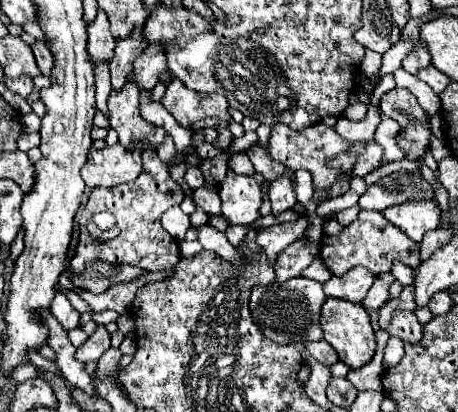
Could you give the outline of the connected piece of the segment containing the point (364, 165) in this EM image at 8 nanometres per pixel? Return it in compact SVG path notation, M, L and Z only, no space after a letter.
M366 142L366 152L358 158L350 176L352 178L364 178L366 174L370 174L372 170L376 170L382 164L382 158L384 158L382 146L376 142Z

